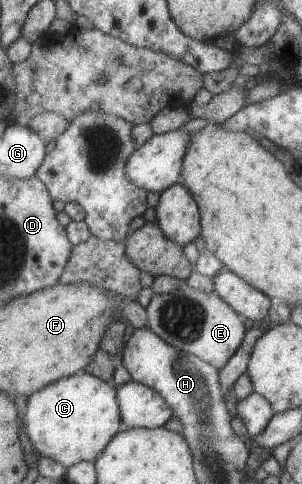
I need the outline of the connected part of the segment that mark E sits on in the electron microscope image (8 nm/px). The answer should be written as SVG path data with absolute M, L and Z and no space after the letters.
M179 280L179 287L171 293L153 295L151 303L147 305L148 327L159 335L166 343L187 354L195 355L219 370L237 352L242 345L245 329L244 318L237 314L216 292L206 292L189 287L186 280Z

